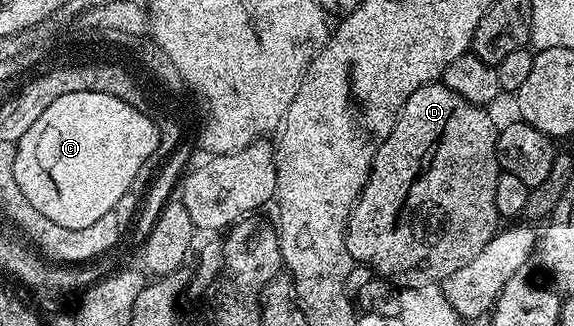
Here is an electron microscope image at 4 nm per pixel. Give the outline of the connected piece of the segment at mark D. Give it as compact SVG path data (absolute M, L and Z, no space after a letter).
M442 81L430 82L428 86L417 88L409 100L401 108L399 118L393 124L389 136L381 144L377 156L371 162L371 174L367 177L367 182L363 185L363 190L359 193L359 198L355 201L355 207L351 209L351 215L347 221L347 247L352 259L356 263L370 266L378 277L385 278L394 284L396 288L403 290L421 289L423 287L434 287L442 283L444 278L448 278L457 268L465 268L489 240L500 229L501 219L497 212L497 180L501 173L499 169L499 157L495 151L495 139L497 137L497 125L493 119L487 115L488 111L481 106L474 106L465 96L453 92Z

